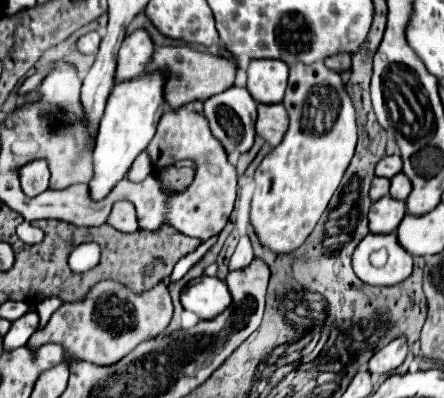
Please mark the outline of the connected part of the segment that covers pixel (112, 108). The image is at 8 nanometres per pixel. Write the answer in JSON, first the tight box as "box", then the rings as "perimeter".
{"box":[87,72,167,202],"perimeter":[[[153,72],[153,74],[141,74],[139,78],[129,82],[121,82],[111,90],[99,126],[97,146],[93,150],[93,178],[87,184],[91,200],[95,202],[103,200],[115,188],[115,184],[125,178],[135,158],[151,142],[155,128],[167,108],[163,98],[163,84],[165,84],[165,76],[161,72]]]}

